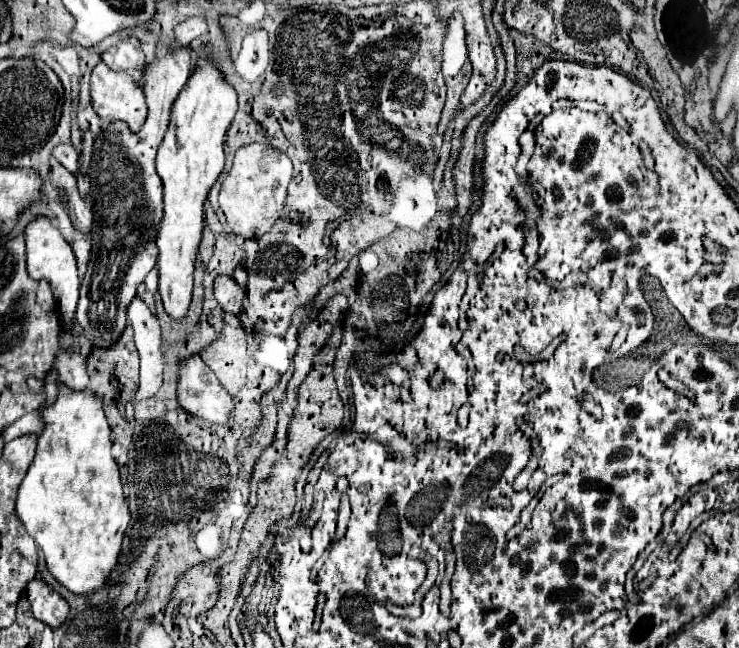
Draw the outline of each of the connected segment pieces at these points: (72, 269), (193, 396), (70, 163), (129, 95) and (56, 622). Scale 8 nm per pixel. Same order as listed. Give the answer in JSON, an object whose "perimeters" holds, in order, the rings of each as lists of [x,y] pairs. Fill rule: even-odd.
{"perimeters":[[[[37,216],[29,222],[25,228],[27,236],[27,272],[35,280],[49,280],[53,288],[53,296],[57,300],[59,312],[67,324],[73,324],[77,298],[79,298],[79,276],[77,276],[77,264],[75,254],[71,250],[71,244],[65,240],[65,236],[51,224],[47,216]]],[[[191,354],[185,358],[177,358],[177,370],[179,370],[179,386],[177,386],[179,404],[193,416],[225,424],[231,414],[233,400],[221,388],[217,376],[201,360],[201,356]]],[[[57,144],[53,148],[53,156],[73,174],[77,174],[79,170],[79,164],[77,164],[77,158],[79,158],[79,152],[71,146],[71,144]]],[[[99,62],[91,72],[91,106],[105,120],[125,120],[133,132],[147,116],[143,92],[127,72],[111,70]]],[[[31,580],[27,584],[27,600],[31,602],[35,618],[49,624],[51,628],[59,628],[69,614],[69,604],[65,602],[65,598],[61,598],[43,580]]]]}

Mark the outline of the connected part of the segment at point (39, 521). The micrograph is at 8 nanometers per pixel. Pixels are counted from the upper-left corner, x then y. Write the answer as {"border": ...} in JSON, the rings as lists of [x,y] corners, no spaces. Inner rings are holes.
{"border":[[[61,382],[57,384],[55,402],[43,404],[39,416],[43,420],[43,432],[37,438],[37,456],[21,482],[15,512],[43,550],[49,572],[67,590],[75,594],[89,594],[101,588],[105,578],[115,568],[121,552],[123,532],[131,520],[129,504],[119,482],[119,468],[111,454],[111,428],[103,412],[101,396],[87,390],[75,392]]]}

